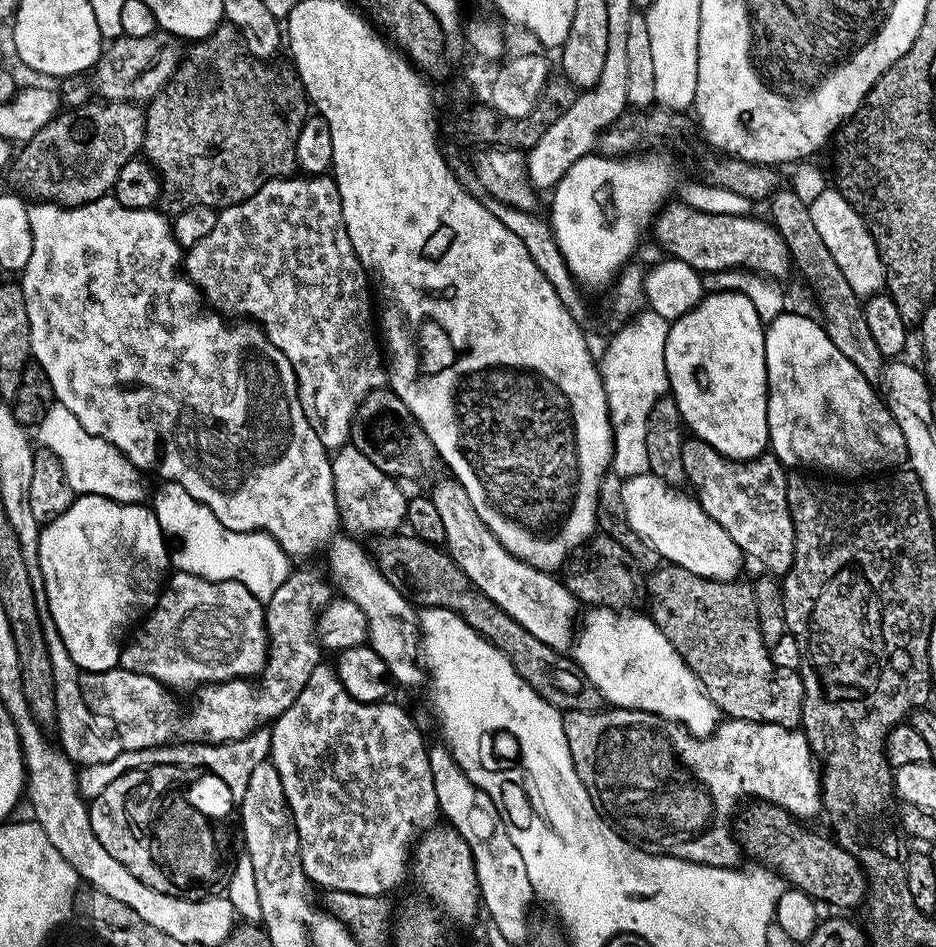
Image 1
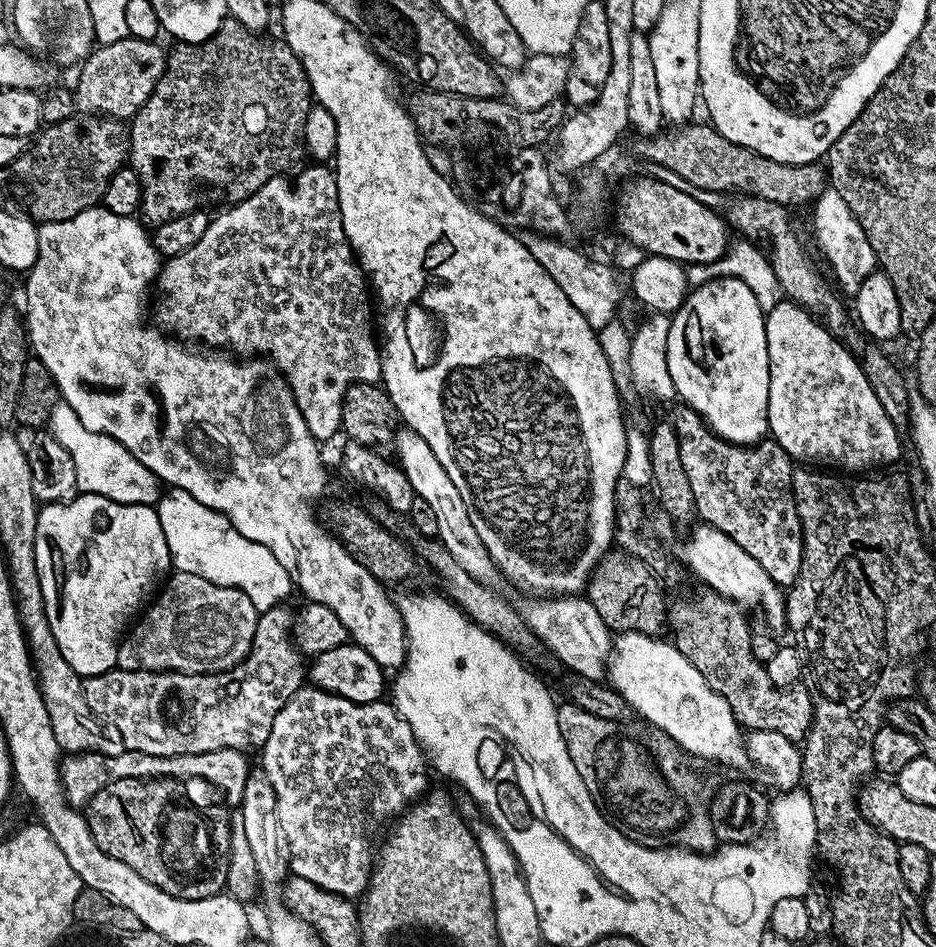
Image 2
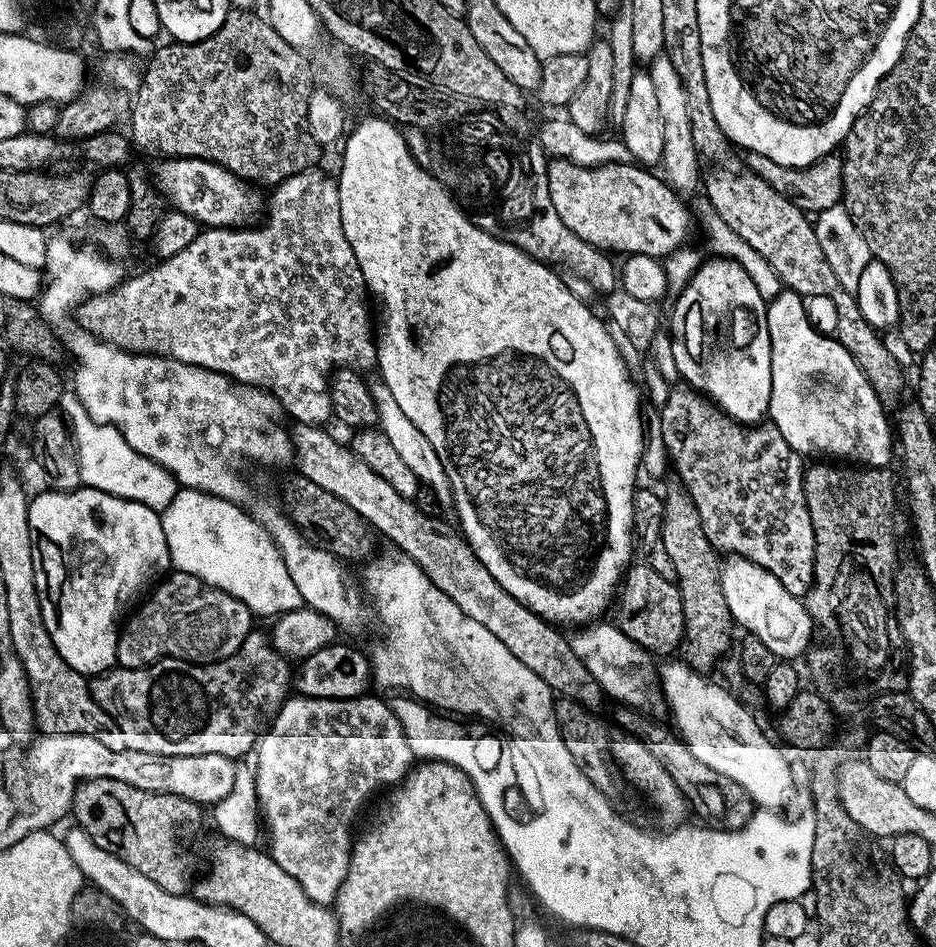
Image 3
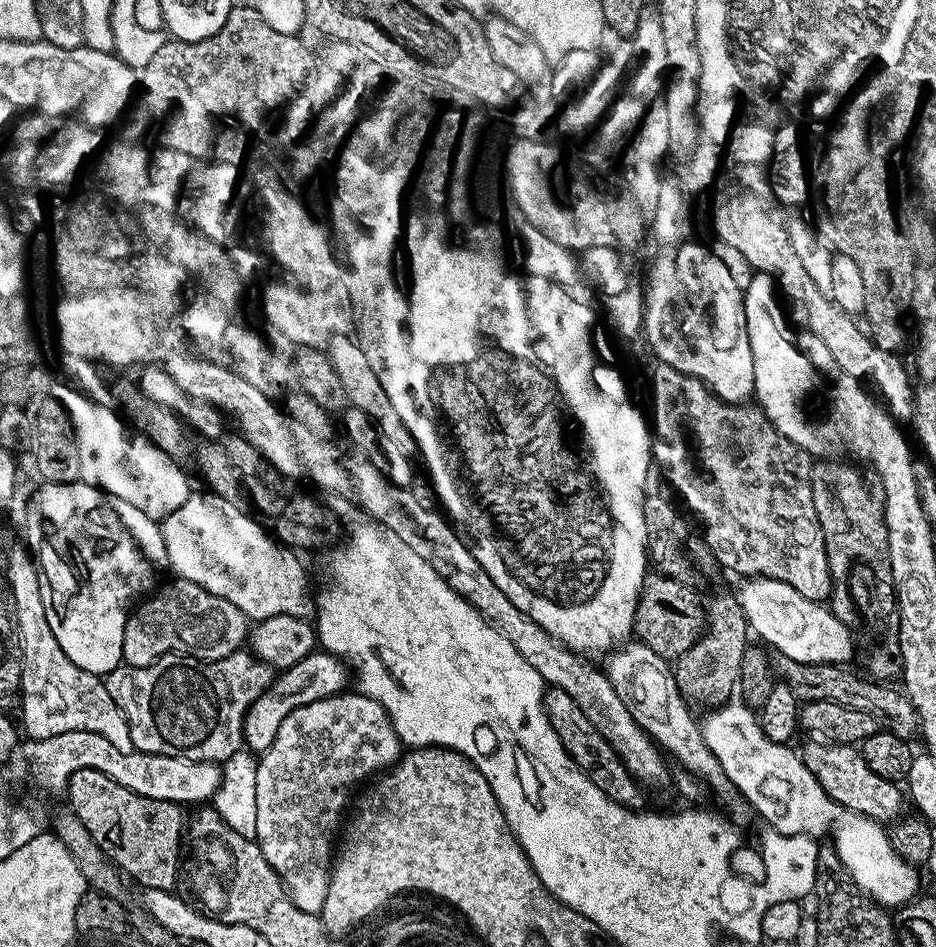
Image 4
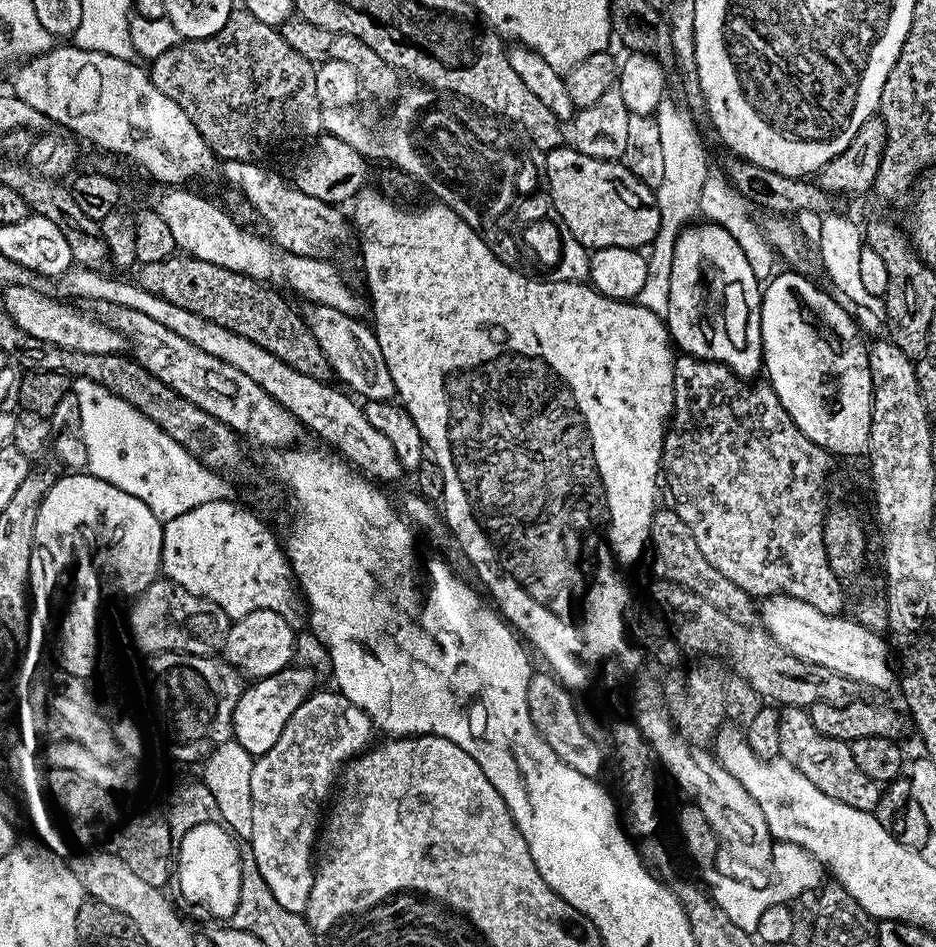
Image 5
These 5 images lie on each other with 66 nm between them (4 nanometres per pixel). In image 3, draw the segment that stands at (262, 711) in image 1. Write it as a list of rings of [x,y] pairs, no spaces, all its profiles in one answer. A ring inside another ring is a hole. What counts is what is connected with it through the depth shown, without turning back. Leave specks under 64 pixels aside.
[[[253,630],[240,649],[225,660],[193,664],[167,656],[145,668],[116,666],[91,677],[90,687],[94,702],[109,712],[120,727],[129,753],[225,756],[236,762],[247,752],[249,755],[257,743],[260,711],[268,707],[279,709],[289,695],[294,672],[288,667],[289,661],[272,645],[271,635]]]

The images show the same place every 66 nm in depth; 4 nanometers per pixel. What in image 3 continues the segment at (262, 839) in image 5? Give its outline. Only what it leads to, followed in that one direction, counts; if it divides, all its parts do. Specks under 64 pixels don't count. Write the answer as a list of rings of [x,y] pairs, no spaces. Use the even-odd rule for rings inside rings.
[[[296,694],[285,699],[273,716],[276,717],[272,720],[272,729],[259,737],[254,748],[256,802],[266,834],[268,830],[267,847],[274,862],[306,890],[312,901],[328,906],[335,901],[348,873],[354,843],[352,827],[364,803],[375,792],[395,788],[412,771],[414,757],[410,742],[406,742],[404,727],[392,709],[372,694],[354,700],[327,700]]]

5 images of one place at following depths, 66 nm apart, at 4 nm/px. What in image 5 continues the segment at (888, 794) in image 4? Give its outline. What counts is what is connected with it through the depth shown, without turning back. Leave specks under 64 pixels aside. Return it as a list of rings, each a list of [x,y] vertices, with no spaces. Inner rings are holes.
[[[785,707],[780,714],[780,729],[780,756],[789,760],[799,772],[806,774],[806,778],[810,778],[810,782],[814,782],[814,786],[818,786],[822,794],[834,798],[834,802],[854,806],[854,810],[875,813],[882,785],[866,778],[866,774],[858,770],[858,765],[854,763],[851,743],[822,734],[818,726],[814,726],[811,715],[802,708]]]

